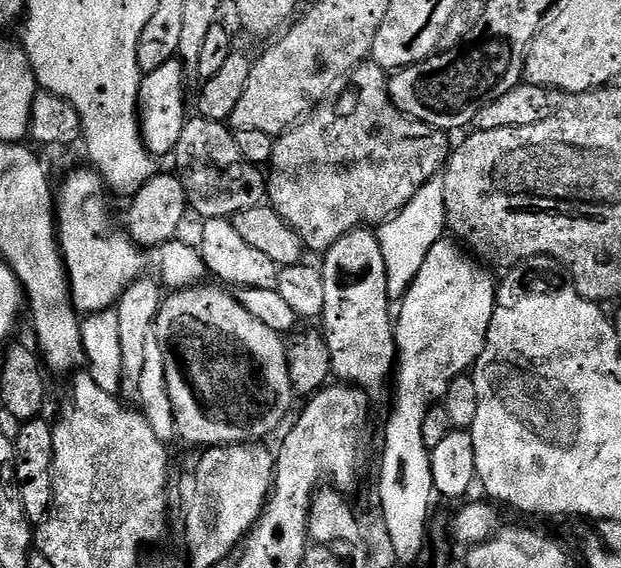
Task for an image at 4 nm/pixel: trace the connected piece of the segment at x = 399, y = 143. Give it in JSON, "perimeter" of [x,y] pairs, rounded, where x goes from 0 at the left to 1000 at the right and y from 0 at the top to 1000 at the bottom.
{"perimeter":[[[589,104],[560,137],[564,157],[538,185],[519,181],[488,213],[440,250],[440,276],[430,292],[430,354],[481,414],[493,440],[522,447],[568,403],[607,400],[636,377],[681,329],[712,303],[726,254],[715,232],[670,213],[643,192],[626,165],[626,136],[597,104]]]}

